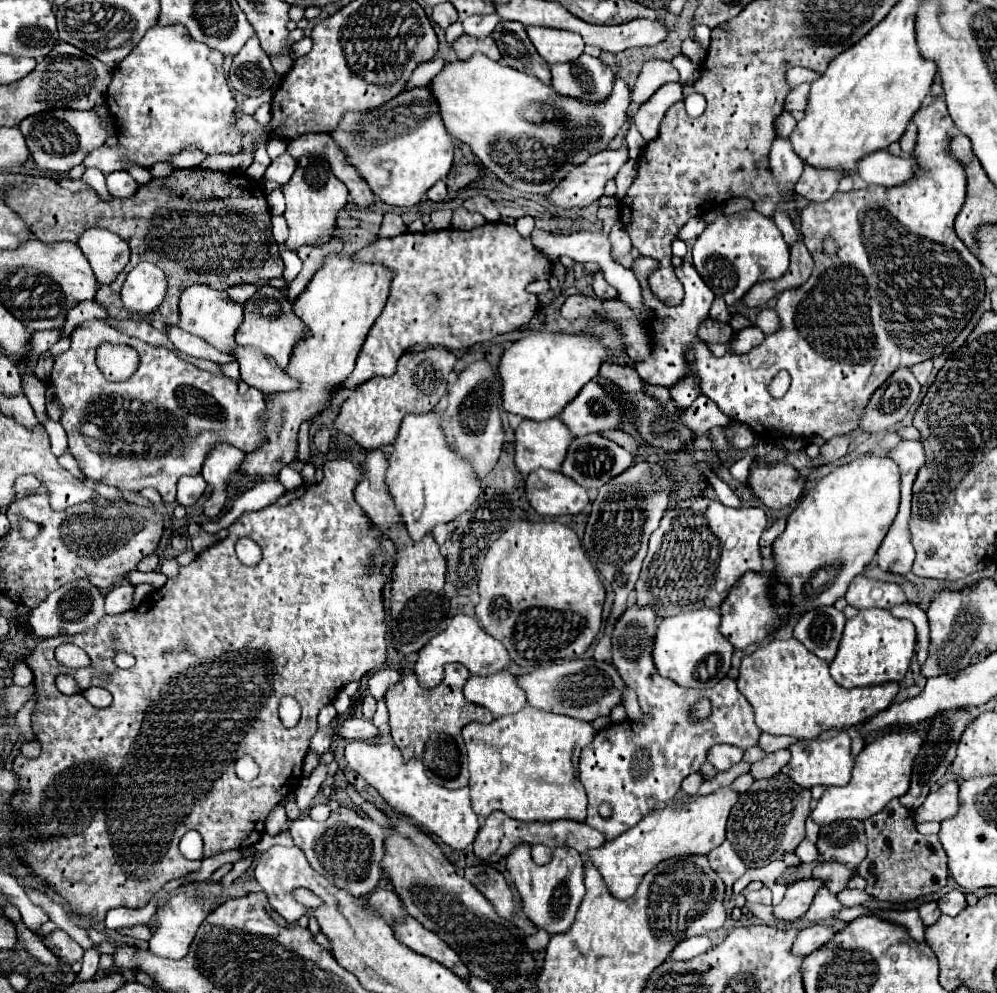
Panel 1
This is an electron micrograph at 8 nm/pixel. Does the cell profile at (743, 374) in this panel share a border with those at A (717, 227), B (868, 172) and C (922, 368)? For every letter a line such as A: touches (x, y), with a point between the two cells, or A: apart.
A: touches (703, 280)
B: touches (900, 184)
C: touches (921, 361)

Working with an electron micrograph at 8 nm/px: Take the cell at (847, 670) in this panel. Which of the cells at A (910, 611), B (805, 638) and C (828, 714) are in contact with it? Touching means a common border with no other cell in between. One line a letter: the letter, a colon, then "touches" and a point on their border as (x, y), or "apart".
A: touches (906, 620)
B: touches (839, 642)
C: touches (857, 687)

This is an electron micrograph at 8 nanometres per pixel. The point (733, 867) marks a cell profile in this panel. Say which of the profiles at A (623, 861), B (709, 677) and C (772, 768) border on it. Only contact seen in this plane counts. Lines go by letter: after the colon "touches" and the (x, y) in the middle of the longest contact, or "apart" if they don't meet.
A: touches (716, 846)
B: apart
C: apart

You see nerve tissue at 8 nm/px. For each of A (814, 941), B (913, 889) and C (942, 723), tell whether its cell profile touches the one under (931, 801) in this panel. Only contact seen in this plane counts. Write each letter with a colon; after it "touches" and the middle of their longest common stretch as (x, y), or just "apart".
A: apart
B: touches (913, 816)
C: touches (922, 802)

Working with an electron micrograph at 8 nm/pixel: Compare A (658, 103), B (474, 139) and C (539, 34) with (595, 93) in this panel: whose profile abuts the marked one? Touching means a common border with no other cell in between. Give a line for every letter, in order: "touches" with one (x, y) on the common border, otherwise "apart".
A: apart
B: touches (582, 98)
C: touches (567, 62)

